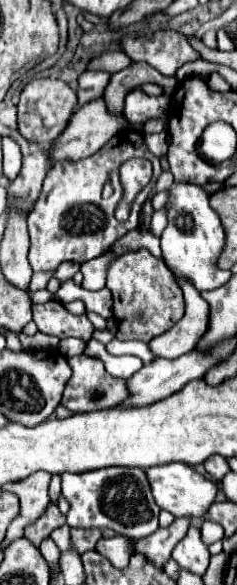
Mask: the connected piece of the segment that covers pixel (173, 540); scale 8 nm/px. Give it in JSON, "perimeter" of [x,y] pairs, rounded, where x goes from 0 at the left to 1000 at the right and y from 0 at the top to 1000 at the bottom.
{"perimeter":[[[789,884],[738,887],[696,908],[662,904],[629,918],[561,925],[553,928],[553,942],[561,945],[595,945],[620,959],[662,966],[662,973],[688,973],[696,962],[722,956],[730,935],[781,918],[797,897],[806,897],[806,887],[789,887]]]}

